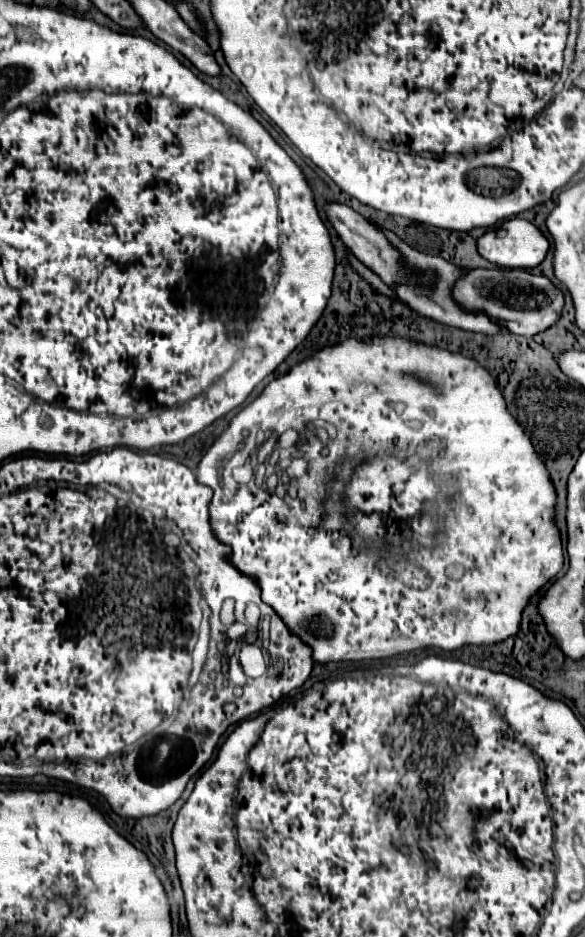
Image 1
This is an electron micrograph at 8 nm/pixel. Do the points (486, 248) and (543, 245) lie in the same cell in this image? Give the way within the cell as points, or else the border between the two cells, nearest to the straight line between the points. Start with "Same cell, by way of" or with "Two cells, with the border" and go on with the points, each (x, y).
Same cell, by way of (500, 245), (517, 258), (536, 242)

